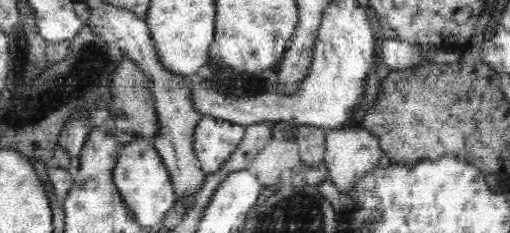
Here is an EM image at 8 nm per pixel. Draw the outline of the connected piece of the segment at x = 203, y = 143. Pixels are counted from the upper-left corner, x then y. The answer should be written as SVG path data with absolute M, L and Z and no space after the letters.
M202 114L194 133L194 152L205 175L216 172L237 149L245 125Z

